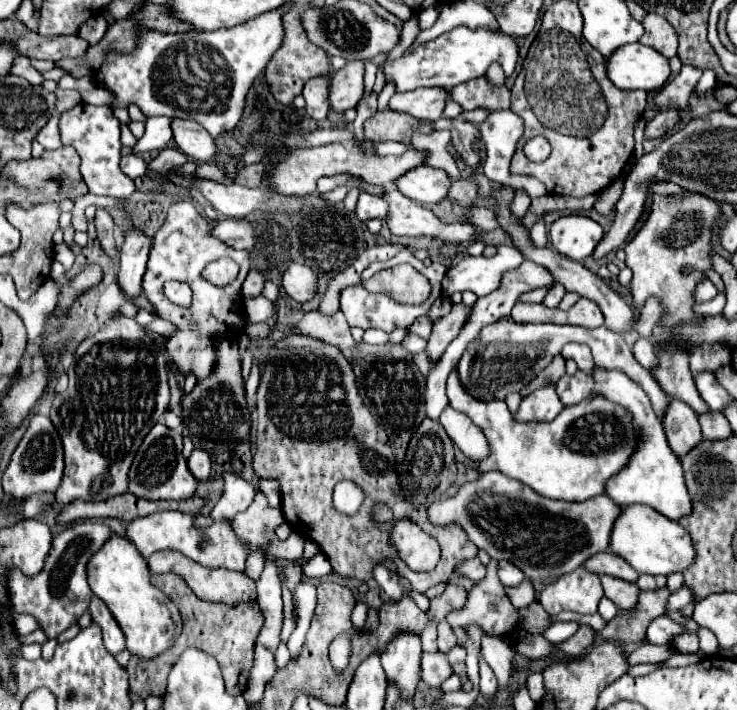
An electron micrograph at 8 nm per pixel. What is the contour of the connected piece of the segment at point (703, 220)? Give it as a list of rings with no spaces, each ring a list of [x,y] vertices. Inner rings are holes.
[[[687,193],[685,199],[671,197],[671,203],[663,203],[661,195],[653,195],[649,219],[625,245],[625,263],[633,271],[631,297],[637,311],[643,309],[649,297],[657,297],[665,309],[659,323],[703,323],[703,319],[691,309],[691,291],[695,289],[695,283],[703,279],[703,271],[711,267],[707,257],[711,251],[711,225],[719,219],[719,215],[719,205],[697,193]],[[685,265],[693,267],[689,275],[681,273]]]

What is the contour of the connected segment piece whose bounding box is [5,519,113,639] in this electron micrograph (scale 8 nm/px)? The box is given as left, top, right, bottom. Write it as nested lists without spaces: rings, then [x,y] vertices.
[[[103,519],[77,521],[53,537],[53,545],[41,573],[27,577],[17,567],[7,569],[5,579],[7,579],[7,593],[9,593],[11,609],[15,613],[33,615],[39,623],[39,629],[47,635],[47,639],[55,639],[61,631],[75,625],[77,617],[81,617],[87,611],[89,601],[93,597],[93,591],[87,585],[85,565],[89,557],[95,551],[99,551],[99,547],[109,539],[111,533],[113,531]]]

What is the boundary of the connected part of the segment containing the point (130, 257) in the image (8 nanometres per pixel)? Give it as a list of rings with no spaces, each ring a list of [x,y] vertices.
[[[133,229],[125,235],[125,243],[119,253],[121,265],[119,265],[117,283],[125,293],[127,301],[135,301],[143,293],[141,281],[147,269],[149,249],[151,249],[151,239],[145,237],[141,231]]]

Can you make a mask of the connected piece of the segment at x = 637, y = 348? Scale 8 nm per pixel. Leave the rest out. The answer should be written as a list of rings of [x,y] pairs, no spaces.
[[[637,339],[635,345],[633,345],[633,355],[635,359],[645,367],[645,369],[651,369],[655,365],[655,351],[651,347],[651,343],[647,343],[647,339]]]

